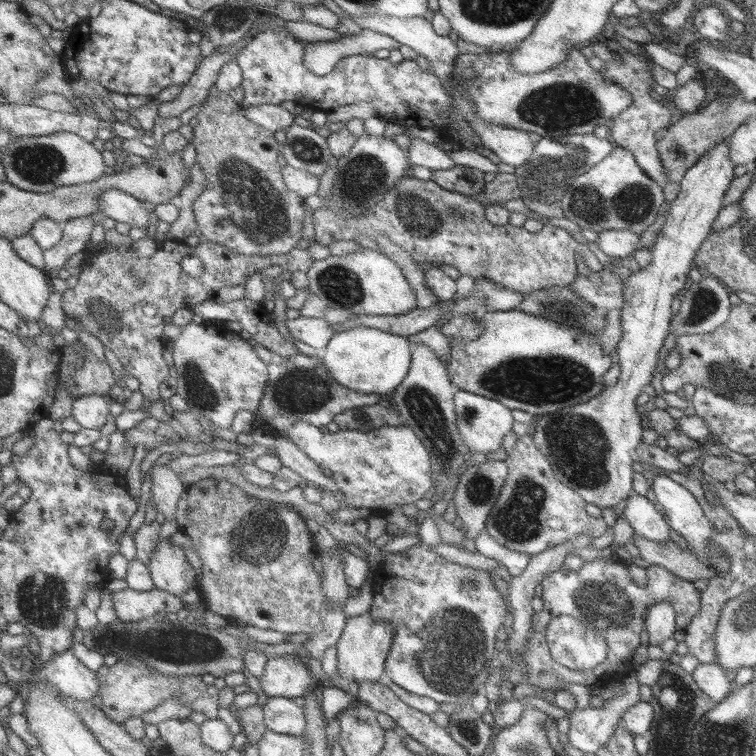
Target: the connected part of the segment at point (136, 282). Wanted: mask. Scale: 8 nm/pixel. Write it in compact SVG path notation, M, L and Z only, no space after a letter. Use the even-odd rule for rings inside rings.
M168 240L152 258L140 258L120 247L107 253L96 252L94 256L90 256L88 262L83 263L79 283L74 288L66 290L64 308L69 318L75 319L80 327L97 337L105 348L117 355L124 367L125 375L138 378L141 383L140 391L154 404L162 399L162 384L171 379L172 365L164 354L167 346L164 330L168 326L166 321L169 317L173 318L182 308L190 309L201 302L214 299L222 288L248 284L250 276L263 274L269 267L279 264L292 273L296 270L306 273L314 261L307 248L297 248L280 256L260 257L238 254L237 251L230 250L230 247L216 242L206 241L197 247L191 247L183 241ZM193 256L200 258L205 266L204 272L197 277L191 277L183 269L184 260Z

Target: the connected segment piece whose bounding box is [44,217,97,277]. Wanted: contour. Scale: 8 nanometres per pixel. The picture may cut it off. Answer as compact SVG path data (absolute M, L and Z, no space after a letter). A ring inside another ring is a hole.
M82 217L66 222L64 238L45 253L47 266L44 270L48 275L55 276L66 266L67 260L88 246L96 224L96 220L92 217Z

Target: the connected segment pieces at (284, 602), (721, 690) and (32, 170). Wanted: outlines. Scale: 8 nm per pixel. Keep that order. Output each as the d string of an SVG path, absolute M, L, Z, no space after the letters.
M206 478L206 480L200 480L200 482L189 487L189 491L184 493L182 500L180 501L177 510L179 526L184 528L184 532L190 536L195 550L199 554L199 558L202 560L202 574L199 580L200 596L207 606L207 609L226 618L233 623L234 621L244 622L244 624L250 626L257 626L258 628L268 628L268 630L278 630L278 632L286 632L286 634L308 634L310 639L304 642L302 646L310 652L312 658L318 660L322 659L324 652L337 644L341 634L345 628L345 613L343 608L338 604L332 604L328 602L327 596L323 593L323 588L320 588L320 576L318 572L314 570L312 566L312 560L316 558L316 546L314 546L314 536L308 532L302 516L296 510L296 507L284 503L277 503L277 501L271 501L270 499L256 498L241 486L230 482L230 480L222 480L218 478Z
M699 664L692 674L695 683L713 701L722 702L738 685L734 682L732 675L722 670L720 665Z
M73 133L52 134L52 136L13 138L3 152L3 166L7 181L24 190L37 193L51 193L61 186L83 185L100 180L108 170L105 153L93 143Z

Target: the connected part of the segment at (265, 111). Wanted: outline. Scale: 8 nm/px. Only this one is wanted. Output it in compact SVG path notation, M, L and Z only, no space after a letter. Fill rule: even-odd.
M266 103L258 106L244 107L250 120L274 133L288 131L294 122L294 116L284 106Z

